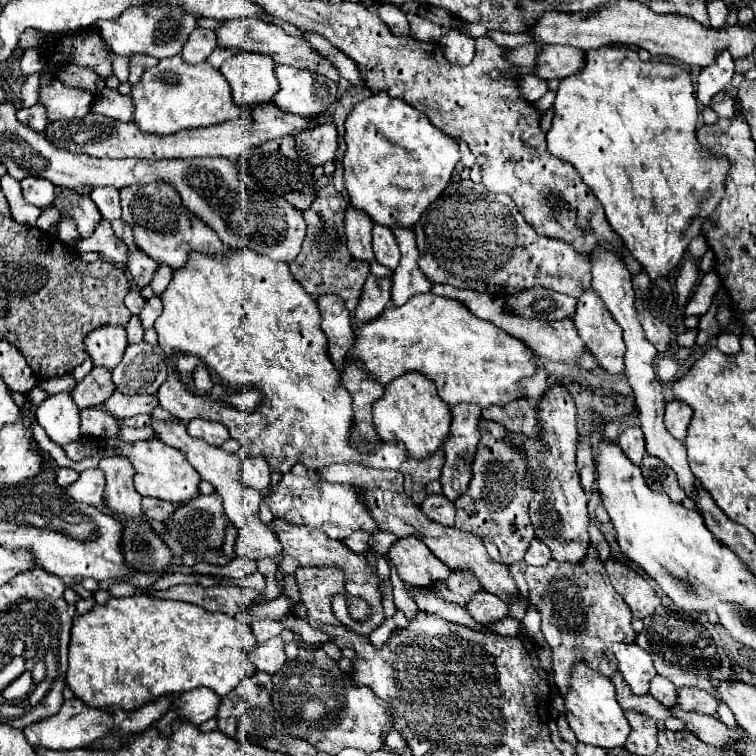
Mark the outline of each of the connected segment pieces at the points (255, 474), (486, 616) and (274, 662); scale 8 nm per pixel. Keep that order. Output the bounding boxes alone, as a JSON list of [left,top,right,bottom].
[[241,456,269,490],[467,592,509,626],[249,636,287,674]]

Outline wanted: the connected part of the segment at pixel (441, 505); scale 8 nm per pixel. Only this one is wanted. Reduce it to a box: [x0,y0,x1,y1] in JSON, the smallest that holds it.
[421,494,455,526]

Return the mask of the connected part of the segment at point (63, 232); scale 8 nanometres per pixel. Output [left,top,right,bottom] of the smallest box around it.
[57,216,79,244]

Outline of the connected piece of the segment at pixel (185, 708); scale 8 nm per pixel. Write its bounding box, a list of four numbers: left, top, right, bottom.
[153,688,221,734]

